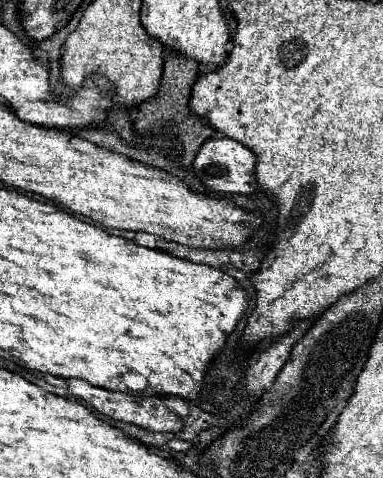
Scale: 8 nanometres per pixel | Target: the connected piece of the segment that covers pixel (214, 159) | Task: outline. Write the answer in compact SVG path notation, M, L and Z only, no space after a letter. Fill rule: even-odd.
M207 139L195 159L193 159L193 171L195 177L211 191L211 193L243 193L249 195L257 189L257 179L255 179L255 155L243 147L241 143L233 139Z

